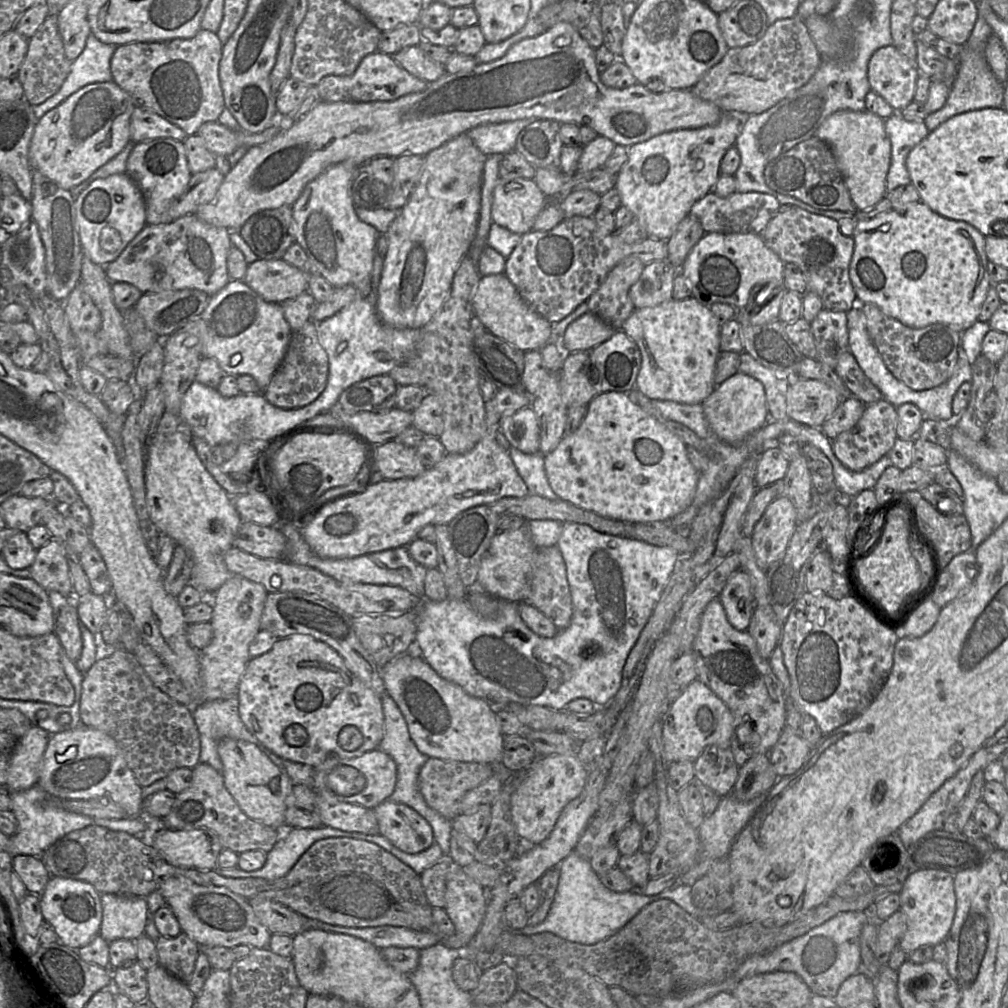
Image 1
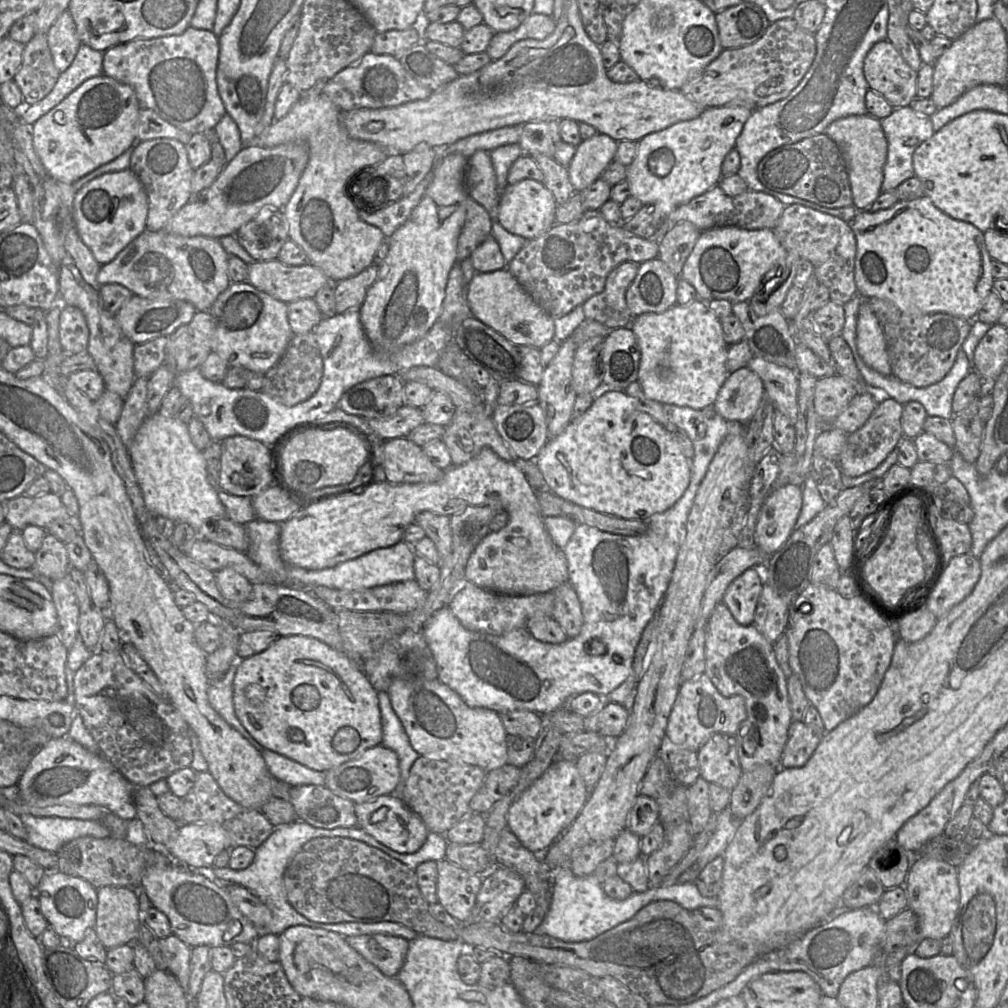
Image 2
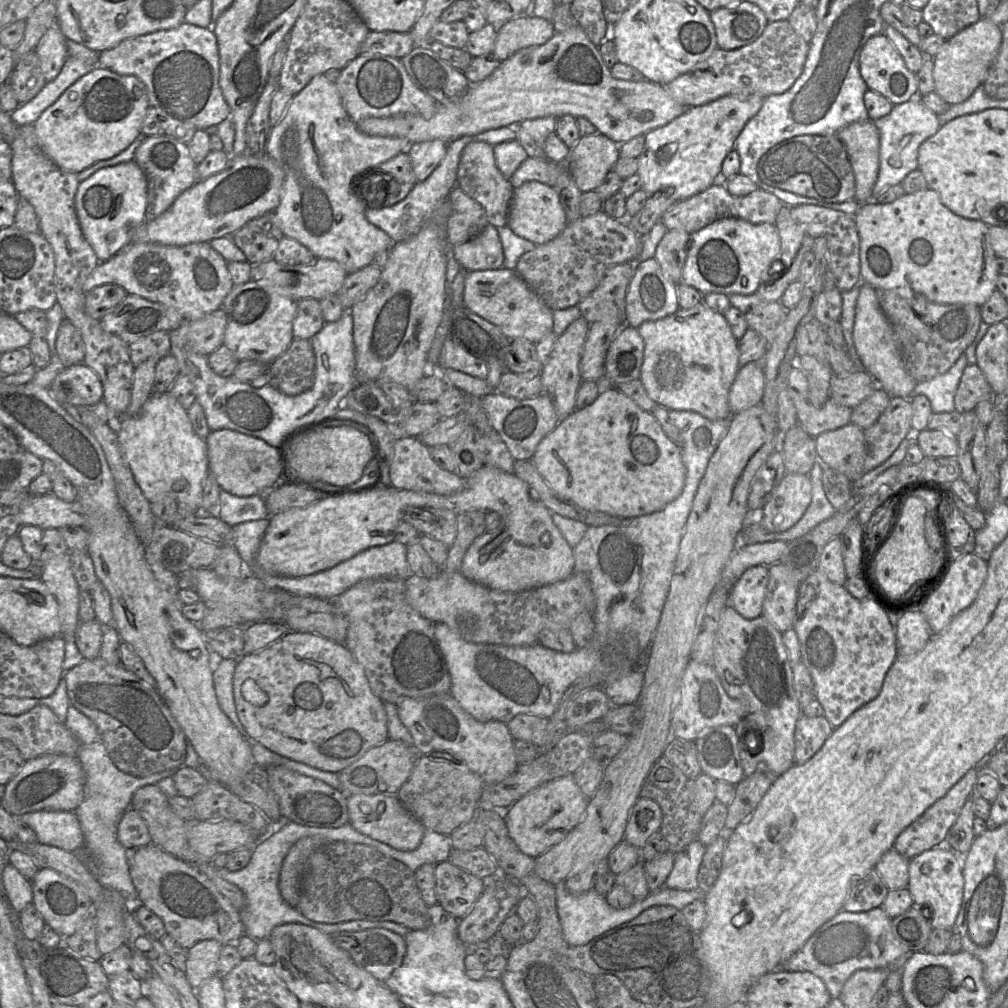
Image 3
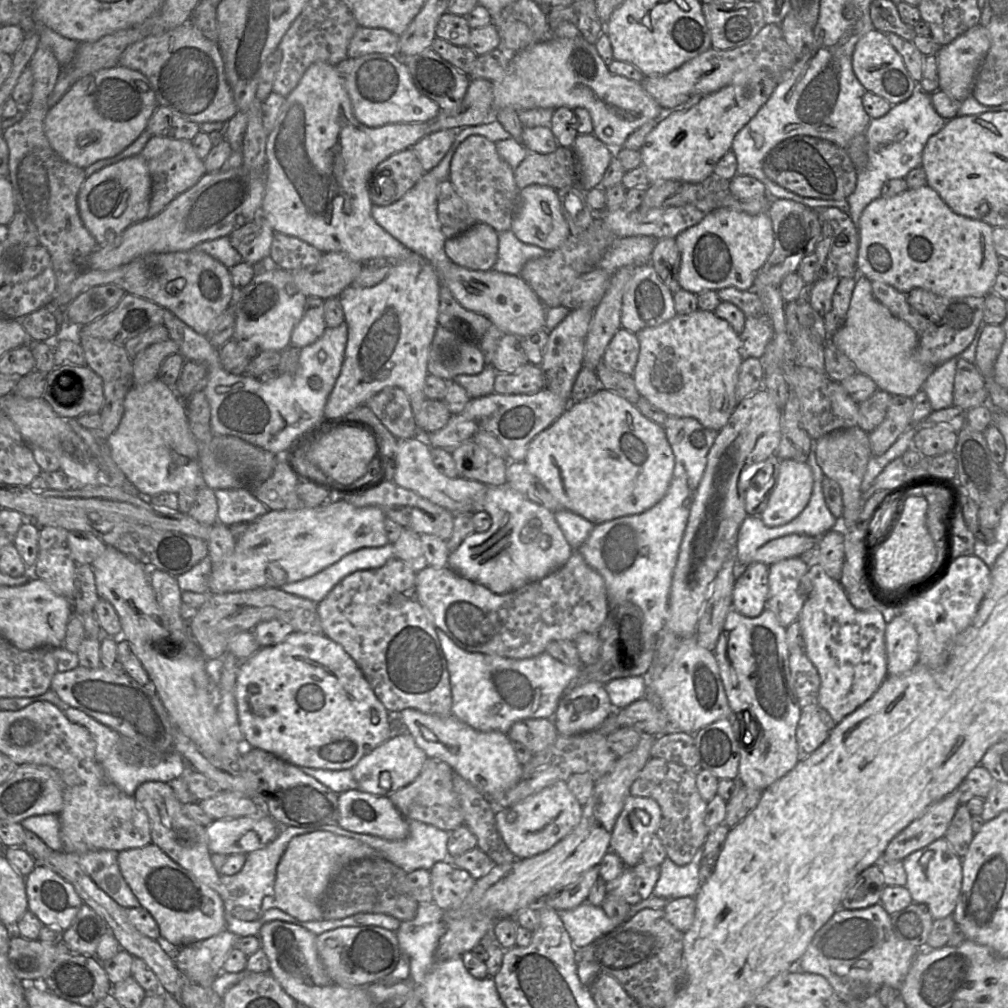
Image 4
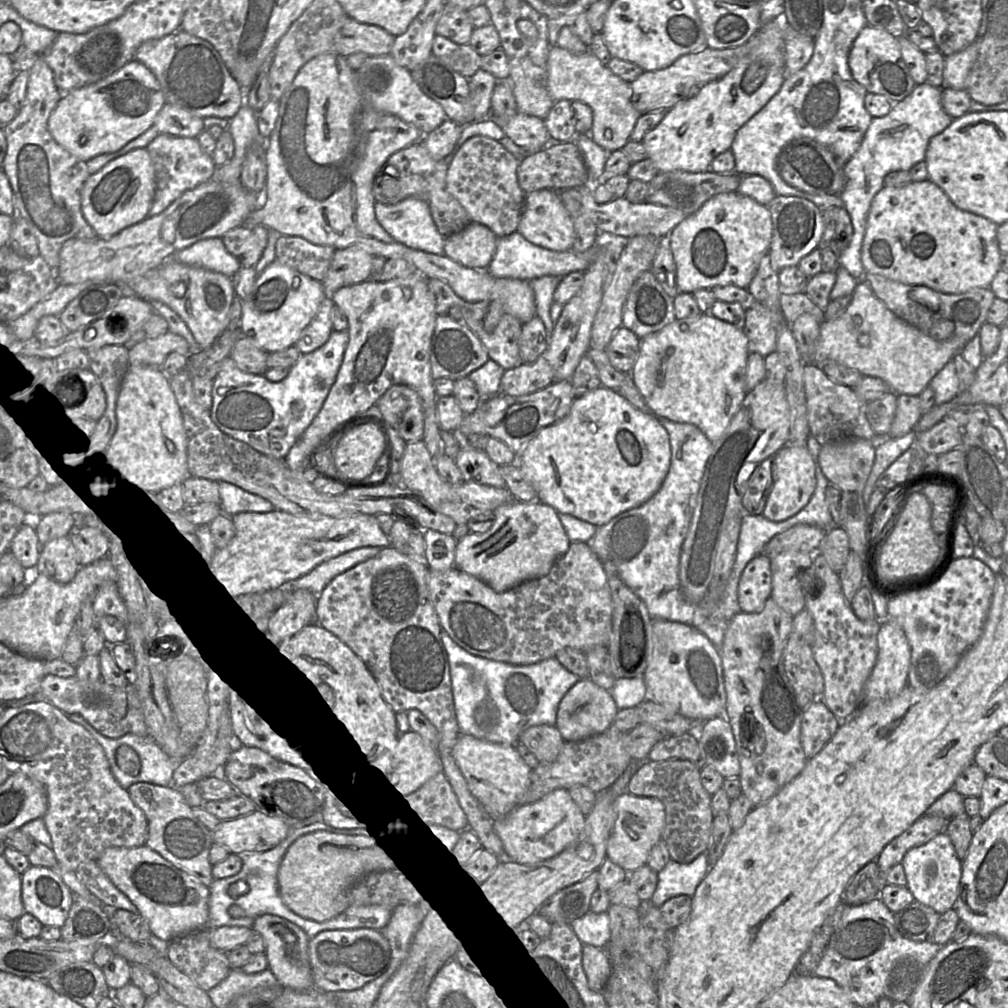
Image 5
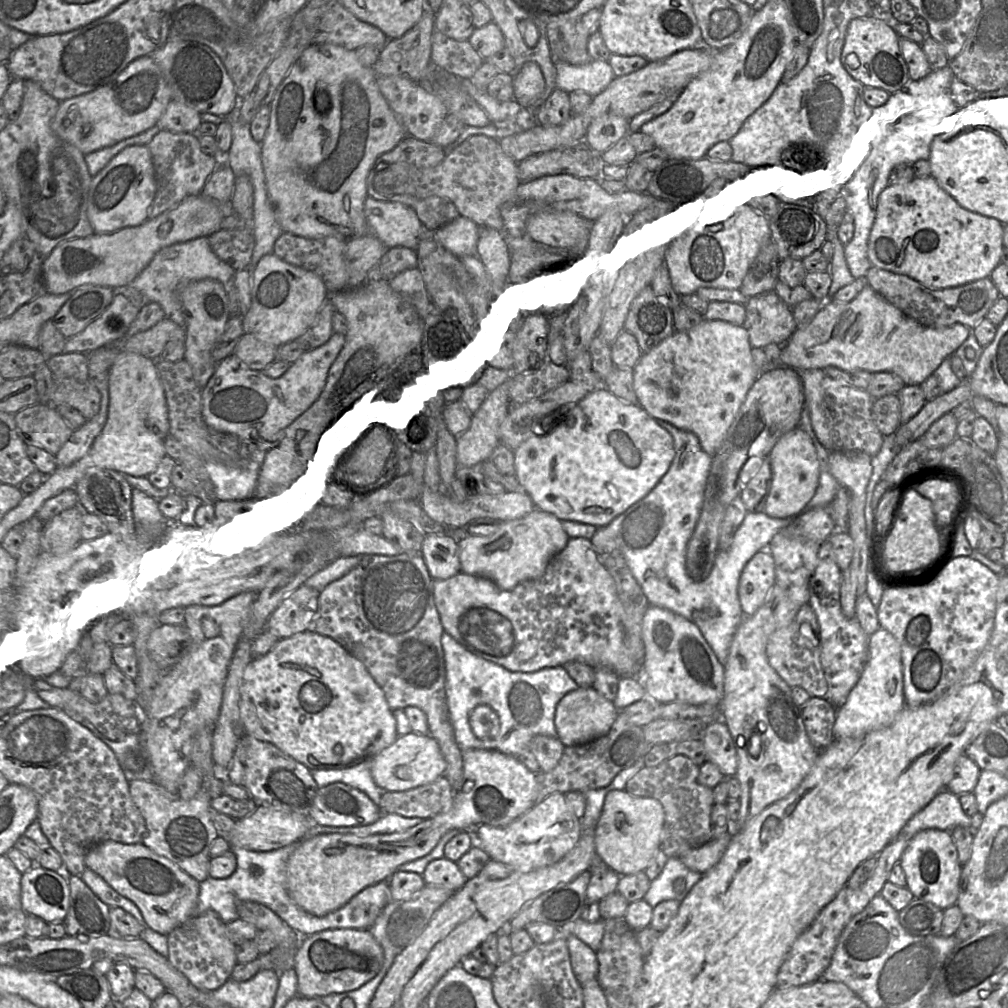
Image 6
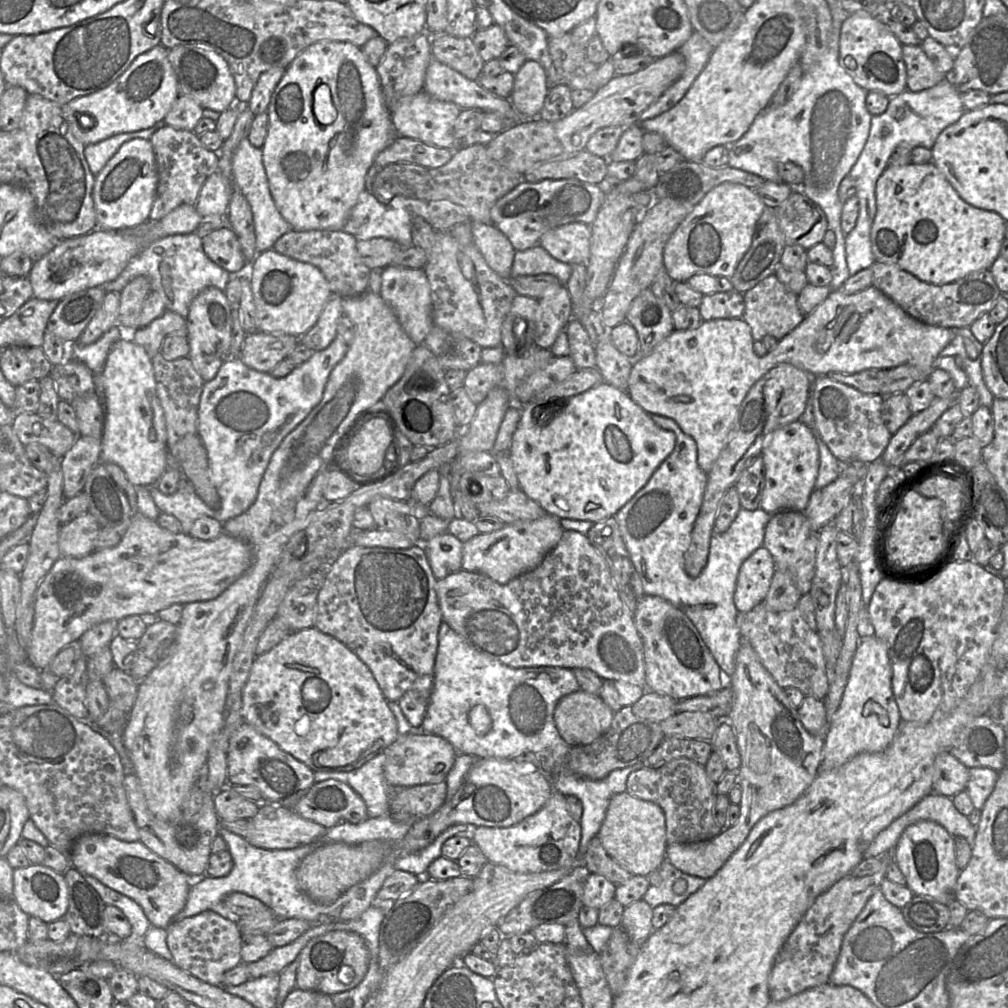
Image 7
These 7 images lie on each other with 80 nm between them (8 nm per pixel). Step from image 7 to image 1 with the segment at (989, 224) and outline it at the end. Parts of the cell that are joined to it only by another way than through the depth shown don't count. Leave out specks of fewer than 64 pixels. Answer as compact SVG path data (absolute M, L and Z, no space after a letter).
M918 201L907 204L905 209L891 209L873 218L857 221L853 239L849 276L857 302L873 303L887 316L911 328L942 323L964 332L979 321L979 313L992 283L985 252L985 236L971 224L945 218Z

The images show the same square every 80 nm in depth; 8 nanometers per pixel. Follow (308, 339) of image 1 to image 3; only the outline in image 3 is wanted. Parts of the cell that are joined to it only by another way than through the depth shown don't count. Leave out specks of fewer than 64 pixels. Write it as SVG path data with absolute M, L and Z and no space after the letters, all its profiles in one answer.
M293 339L287 350L267 366L271 377L268 385L288 396L299 395L312 388L315 367L311 340Z

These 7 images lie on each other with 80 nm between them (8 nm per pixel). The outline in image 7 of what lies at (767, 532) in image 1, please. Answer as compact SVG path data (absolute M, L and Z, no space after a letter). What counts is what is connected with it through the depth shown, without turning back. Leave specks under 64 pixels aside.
M800 420L776 429L768 438L761 457L765 488L760 508L769 514L785 510L804 511L815 489L819 469L819 448L811 429Z

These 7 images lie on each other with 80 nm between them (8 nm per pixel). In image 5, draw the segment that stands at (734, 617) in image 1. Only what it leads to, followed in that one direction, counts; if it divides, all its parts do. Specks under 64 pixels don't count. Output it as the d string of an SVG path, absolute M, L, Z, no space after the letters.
M761 553L745 567L738 585L738 604L744 613L760 612L772 592L770 558Z

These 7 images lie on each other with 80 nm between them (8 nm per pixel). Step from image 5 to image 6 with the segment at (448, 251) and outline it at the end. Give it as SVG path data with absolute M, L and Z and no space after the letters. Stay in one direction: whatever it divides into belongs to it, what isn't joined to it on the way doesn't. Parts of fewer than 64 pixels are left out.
M460 215L434 232L439 243L455 256L477 256L480 226L472 220Z

